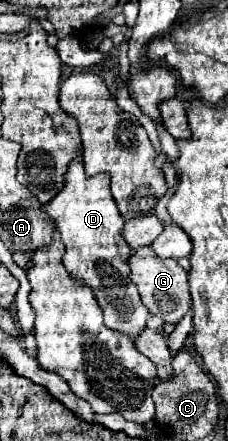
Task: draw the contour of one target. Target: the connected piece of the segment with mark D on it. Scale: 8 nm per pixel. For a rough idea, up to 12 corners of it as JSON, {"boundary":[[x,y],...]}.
{"boundary":[[81,157],[45,211],[63,265],[93,289],[105,325],[135,341],[149,311],[109,175]]}

